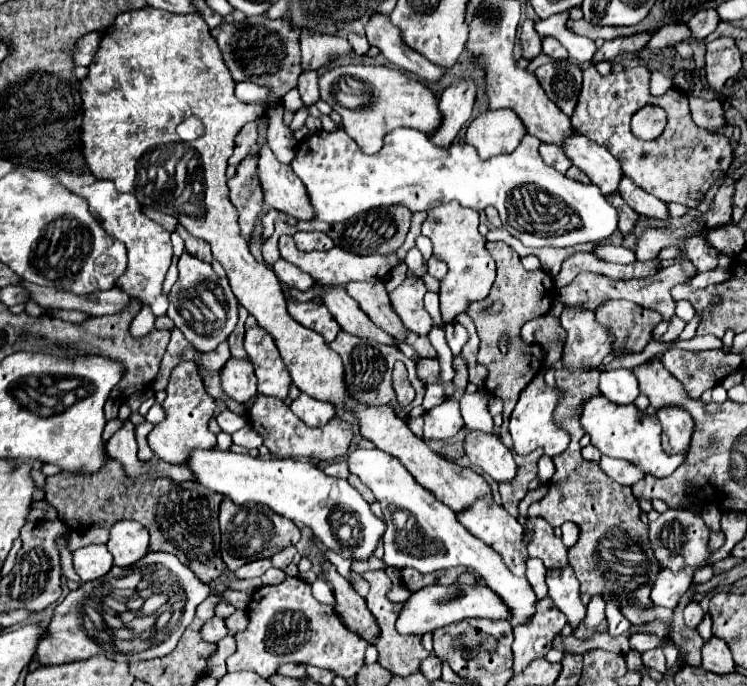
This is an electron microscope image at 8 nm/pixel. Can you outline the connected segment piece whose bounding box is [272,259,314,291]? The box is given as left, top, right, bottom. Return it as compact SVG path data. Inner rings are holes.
M278 259L278 261L272 265L272 271L276 273L276 277L278 277L282 283L286 283L286 285L290 285L290 287L296 287L296 289L300 289L300 291L306 291L306 289L310 289L310 287L314 285L314 279L312 279L308 273L300 271L298 267L294 267L292 263L288 263L288 261L284 261L284 259Z

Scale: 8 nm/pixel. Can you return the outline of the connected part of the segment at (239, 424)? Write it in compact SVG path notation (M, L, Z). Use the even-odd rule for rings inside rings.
M230 409L220 411L220 413L216 415L216 421L218 421L220 429L226 431L226 433L234 433L234 431L238 431L238 429L242 429L242 427L246 425L246 419L244 419L242 415L230 411Z

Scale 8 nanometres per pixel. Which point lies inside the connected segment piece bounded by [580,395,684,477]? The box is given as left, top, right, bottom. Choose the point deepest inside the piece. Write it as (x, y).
(622, 431)

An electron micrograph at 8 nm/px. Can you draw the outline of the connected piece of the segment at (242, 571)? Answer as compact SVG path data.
M258 559L242 565L240 569L234 571L234 577L238 579L248 579L248 577L260 577L266 569L270 569L270 559Z

